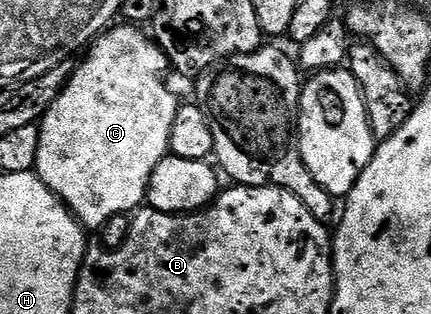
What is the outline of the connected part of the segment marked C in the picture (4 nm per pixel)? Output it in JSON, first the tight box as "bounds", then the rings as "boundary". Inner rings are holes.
{"bounds":[36,26,178,229],"boundary":[[[109,26],[87,48],[80,68],[69,74],[68,83],[38,124],[36,176],[64,202],[85,229],[100,227],[115,215],[127,216],[145,202],[154,169],[170,154],[170,129],[174,129],[178,106],[175,93],[168,88],[168,56],[148,35],[140,32],[143,30],[139,26],[116,26]]]}

